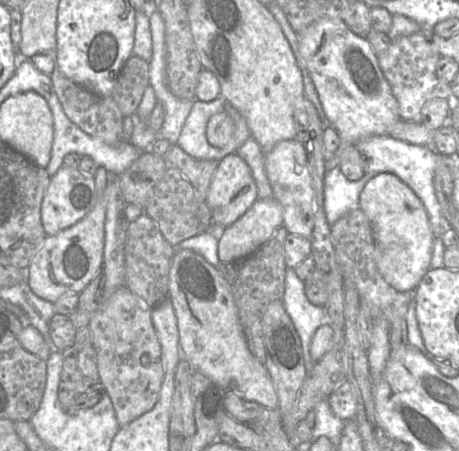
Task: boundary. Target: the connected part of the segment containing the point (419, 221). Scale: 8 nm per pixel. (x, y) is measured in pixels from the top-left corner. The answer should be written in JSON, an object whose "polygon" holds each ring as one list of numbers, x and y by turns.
{"polygon":[[383,172,366,183,360,194,359,206,372,226,375,241,375,260,380,274,395,290,414,293,419,282,431,269,430,263,435,239,422,202,399,177,392,173]]}

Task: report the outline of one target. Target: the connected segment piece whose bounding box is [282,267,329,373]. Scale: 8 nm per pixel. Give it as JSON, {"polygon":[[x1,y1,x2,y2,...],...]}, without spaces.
{"polygon":[[288,268,285,277,283,304,301,340,307,373,314,367,310,356,310,344,316,330,329,324,325,307,310,303,305,294,304,281,299,279,294,268]]}

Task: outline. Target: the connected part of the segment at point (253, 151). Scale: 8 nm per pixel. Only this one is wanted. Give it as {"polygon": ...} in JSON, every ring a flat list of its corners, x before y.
{"polygon":[[251,136,236,153,249,165,255,179,259,199,270,199,272,188,265,171,264,151]]}

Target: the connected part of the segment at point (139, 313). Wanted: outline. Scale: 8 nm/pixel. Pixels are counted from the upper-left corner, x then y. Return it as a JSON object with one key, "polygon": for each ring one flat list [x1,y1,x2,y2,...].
{"polygon":[[124,285,102,301,88,324,97,354,99,380,111,398,120,427,149,411,159,398,164,370,151,314,152,308]]}

